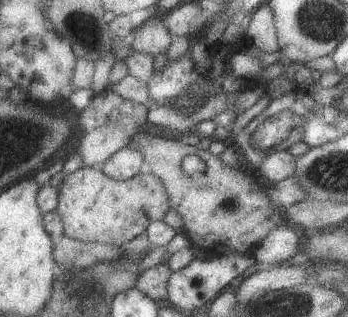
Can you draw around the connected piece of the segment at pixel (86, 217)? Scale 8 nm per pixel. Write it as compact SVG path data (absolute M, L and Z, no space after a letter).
M83 167L75 173L66 175L59 188L60 200L57 210L63 223L63 235L86 242L123 245L139 235L143 235L151 223L163 220L172 209L172 203L163 180L148 169L131 179L118 180L105 175L105 172L99 167Z

